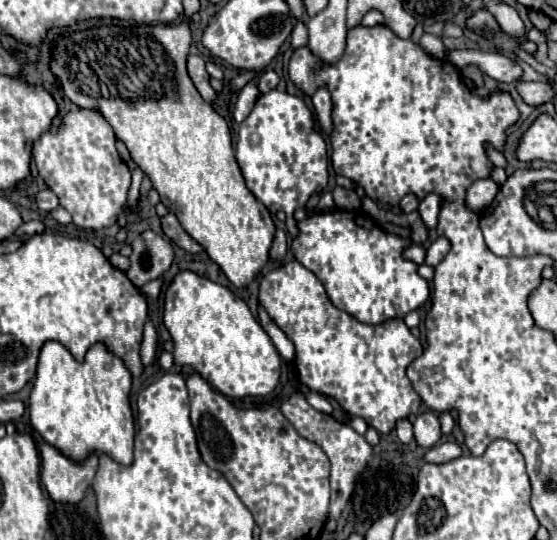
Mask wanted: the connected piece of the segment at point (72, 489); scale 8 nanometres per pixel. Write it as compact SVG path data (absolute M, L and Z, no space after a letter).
M43 444L41 446L41 484L47 490L53 502L61 504L79 504L89 488L95 470L97 454L89 456L81 464L73 464L57 452L57 448Z

